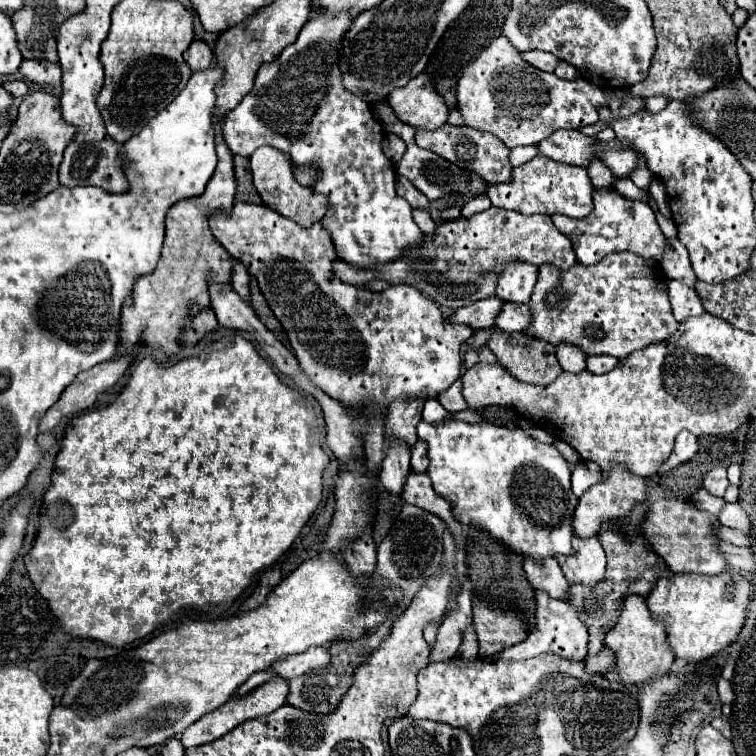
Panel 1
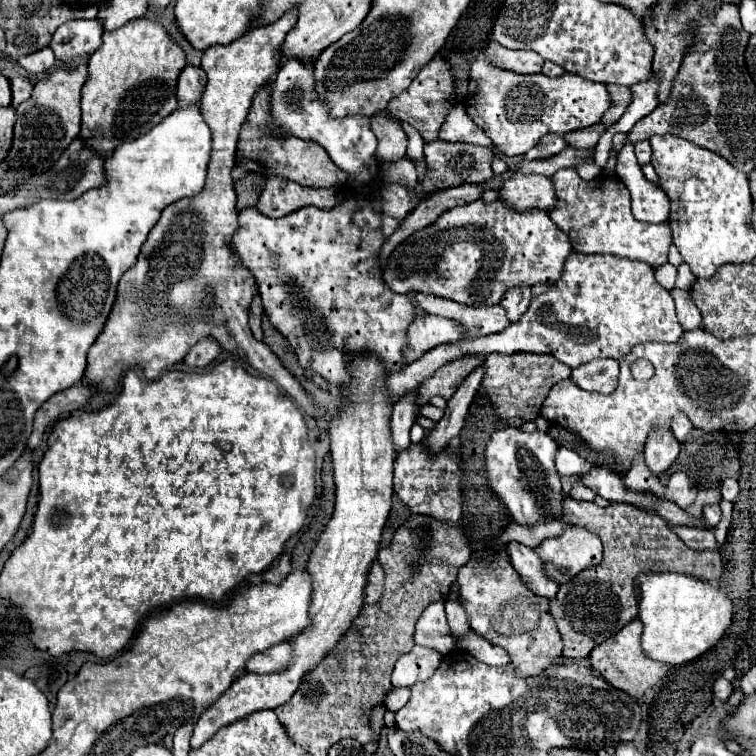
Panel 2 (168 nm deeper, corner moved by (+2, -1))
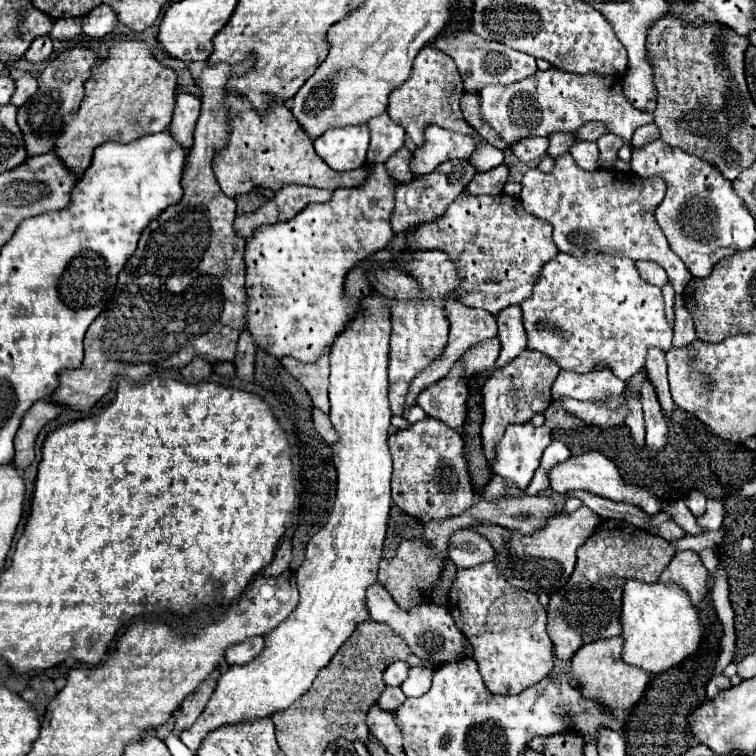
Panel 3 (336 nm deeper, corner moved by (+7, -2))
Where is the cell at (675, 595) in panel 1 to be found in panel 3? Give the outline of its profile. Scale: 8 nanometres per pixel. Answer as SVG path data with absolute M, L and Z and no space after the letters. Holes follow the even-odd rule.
M627 580L623 586L625 600L621 606L621 638L623 638L623 662L647 670L651 674L665 672L677 666L681 660L697 652L703 626L699 624L699 612L689 602L687 592L677 584L645 584L639 580Z

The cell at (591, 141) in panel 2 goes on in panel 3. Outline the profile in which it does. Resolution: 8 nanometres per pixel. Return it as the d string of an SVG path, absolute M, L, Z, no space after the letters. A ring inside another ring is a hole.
M563 132L551 134L551 136L549 136L547 156L549 156L549 158L557 158L557 156L569 152L571 144L575 144L575 136L573 136L573 134L563 134Z

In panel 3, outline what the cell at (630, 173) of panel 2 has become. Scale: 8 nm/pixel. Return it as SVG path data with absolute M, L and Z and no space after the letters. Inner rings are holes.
M549 68L545 72L537 70L533 76L523 78L511 86L487 86L487 88L483 88L479 92L481 114L483 114L483 120L487 120L493 126L493 130L509 146L513 146L513 142L519 142L527 136L549 136L553 132L575 132L583 124L593 121L603 122L609 132L621 136L625 144L630 145L635 128L653 122L653 112L641 112L641 110L633 108L629 104L629 100L625 100L625 94L621 90L621 82L623 82L623 76L613 78L613 74L609 78L601 78L601 74L569 74L569 72L557 70L557 68Z

